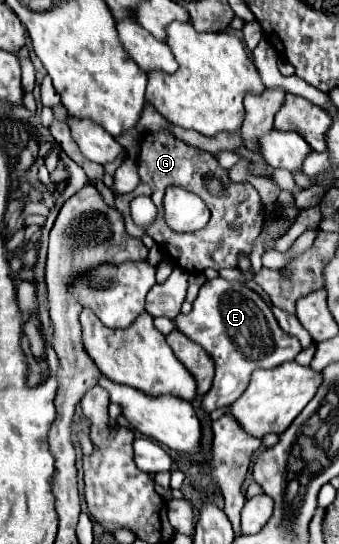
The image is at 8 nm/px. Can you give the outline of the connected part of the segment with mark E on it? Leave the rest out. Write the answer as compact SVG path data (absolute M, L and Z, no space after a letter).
M221 277L205 281L189 315L177 315L177 329L195 343L203 345L215 359L215 379L209 393L203 397L207 413L235 403L247 389L255 369L273 369L285 361L293 361L301 351L295 337L281 331L271 309L261 296L245 285L225 281Z

